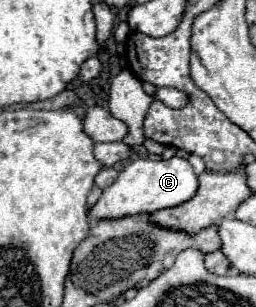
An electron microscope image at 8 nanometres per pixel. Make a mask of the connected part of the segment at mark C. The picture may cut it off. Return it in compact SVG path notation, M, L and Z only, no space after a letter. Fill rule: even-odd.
M171 157L169 161L137 159L123 167L113 185L103 189L99 201L89 209L89 215L101 221L101 219L121 219L129 215L153 213L189 201L195 195L195 191L197 191L197 177L193 173L193 167L185 159L179 157Z

